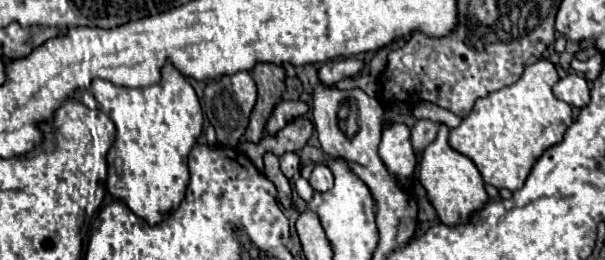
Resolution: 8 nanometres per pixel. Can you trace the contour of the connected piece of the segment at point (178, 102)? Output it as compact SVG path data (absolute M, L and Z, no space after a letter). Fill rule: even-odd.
M166 62L162 66L162 80L148 88L124 88L94 78L90 90L100 110L104 110L116 126L116 140L106 156L108 192L148 224L158 224L160 216L176 210L186 194L190 178L186 156L202 132L202 108L192 84L172 62ZM116 154L124 160L120 170L114 168Z

